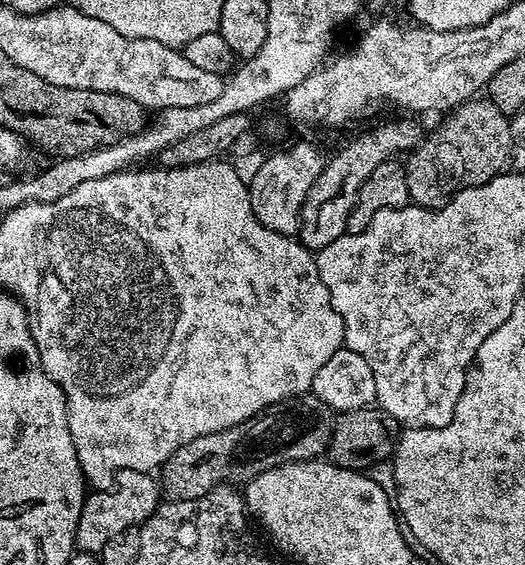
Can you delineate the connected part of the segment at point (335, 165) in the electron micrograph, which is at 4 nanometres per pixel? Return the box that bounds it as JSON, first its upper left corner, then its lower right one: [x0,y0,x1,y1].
[296,120,423,254]

